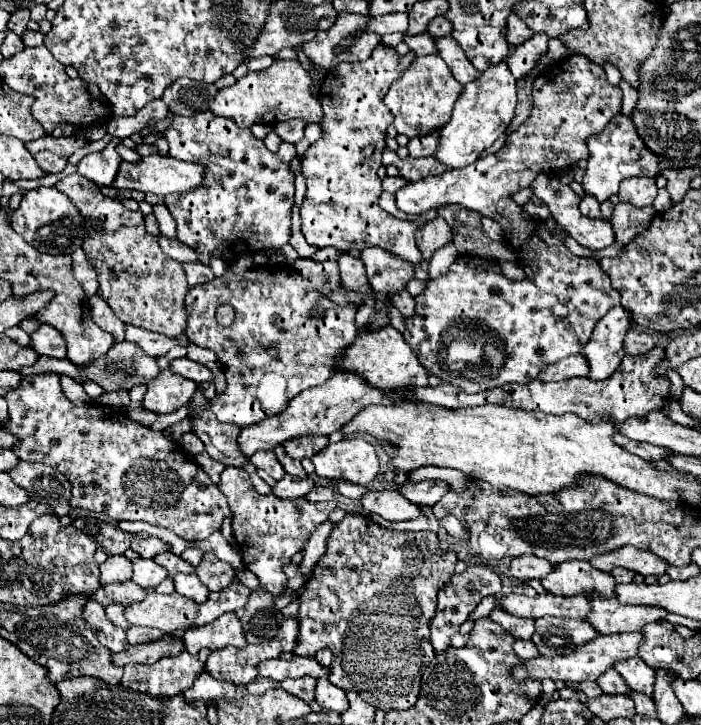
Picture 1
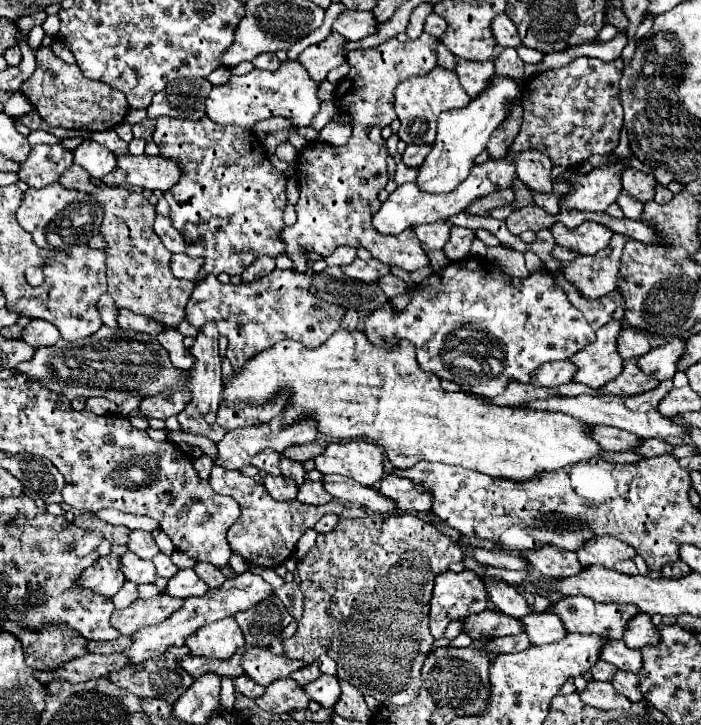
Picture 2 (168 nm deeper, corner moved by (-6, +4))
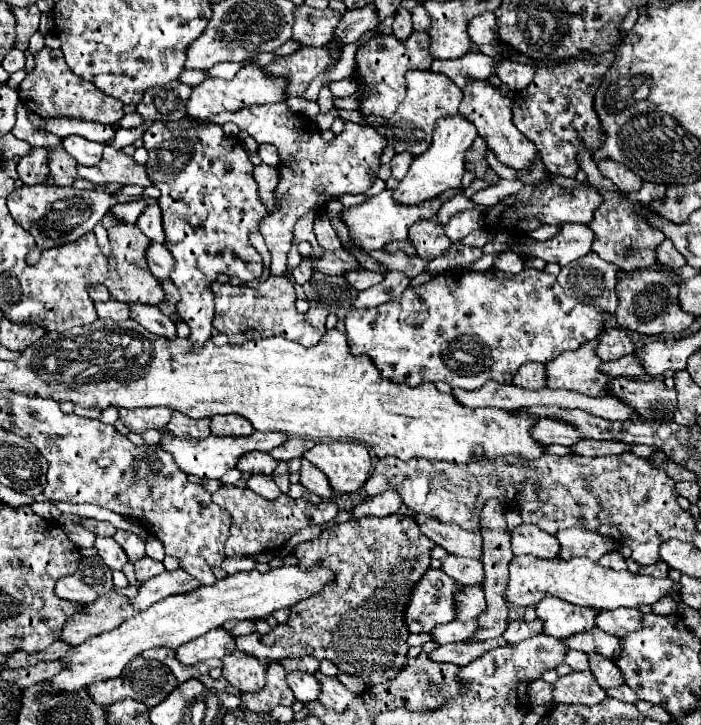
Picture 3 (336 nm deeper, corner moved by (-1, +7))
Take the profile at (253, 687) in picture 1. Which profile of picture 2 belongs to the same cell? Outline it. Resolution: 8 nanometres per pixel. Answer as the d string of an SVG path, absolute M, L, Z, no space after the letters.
M248 676L234 678L232 682L234 682L236 690L240 690L240 692L242 692L244 696L248 696L248 698L260 698L260 696L262 696L262 692L264 692L264 686L256 684L256 682L254 682L254 680L250 680Z

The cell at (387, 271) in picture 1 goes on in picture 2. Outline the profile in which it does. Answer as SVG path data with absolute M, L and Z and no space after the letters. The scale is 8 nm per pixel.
M356 258L352 264L344 266L342 270L348 278L360 280L360 282L378 282L378 278L390 274L390 266L384 262L376 262L376 258L370 258L370 260Z

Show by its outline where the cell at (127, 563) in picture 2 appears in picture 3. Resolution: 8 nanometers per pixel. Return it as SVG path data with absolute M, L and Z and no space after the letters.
M97 537L95 543L93 543L93 547L97 549L97 553L103 559L103 563L107 567L111 567L111 569L119 569L121 571L123 565L129 561L127 555L123 553L123 549L111 537Z

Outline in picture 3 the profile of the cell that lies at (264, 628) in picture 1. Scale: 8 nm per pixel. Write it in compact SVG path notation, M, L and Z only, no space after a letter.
M227 621L221 625L223 629L227 629L233 637L237 635L247 635L247 633L253 633L255 627L253 627L253 621Z

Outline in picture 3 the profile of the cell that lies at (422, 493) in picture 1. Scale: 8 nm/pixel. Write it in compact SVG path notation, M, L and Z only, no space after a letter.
M385 491L379 493L375 497L367 497L363 503L355 505L351 515L353 519L361 519L361 517L387 517L391 513L397 513L397 509L401 507L401 499L395 491Z

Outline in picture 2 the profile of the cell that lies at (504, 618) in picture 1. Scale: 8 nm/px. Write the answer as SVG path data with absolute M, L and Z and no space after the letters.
M486 608L484 612L466 618L464 630L472 638L482 638L482 636L498 638L498 636L520 634L520 632L524 632L524 626L522 626L522 620L518 620L518 618L512 618L512 616L502 614L498 610Z

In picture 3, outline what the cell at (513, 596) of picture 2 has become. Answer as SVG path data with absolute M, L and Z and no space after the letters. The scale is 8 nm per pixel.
M447 555L441 559L441 571L445 571L449 577L453 577L457 583L463 585L483 583L483 563L477 559Z

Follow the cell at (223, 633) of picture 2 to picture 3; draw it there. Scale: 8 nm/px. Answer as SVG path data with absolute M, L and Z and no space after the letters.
M217 627L217 629L211 629L207 635L193 639L191 643L179 647L175 653L181 663L195 665L195 663L207 661L211 657L223 659L231 649L235 649L235 641L233 641L231 633Z

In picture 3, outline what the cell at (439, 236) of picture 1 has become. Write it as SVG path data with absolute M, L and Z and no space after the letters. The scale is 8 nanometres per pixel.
M435 221L415 223L409 229L409 241L415 247L415 253L425 261L445 255L451 247L451 239L447 239L443 227L437 225Z

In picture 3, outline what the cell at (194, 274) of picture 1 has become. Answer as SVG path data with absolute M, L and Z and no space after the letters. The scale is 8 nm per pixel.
M151 243L147 249L147 267L157 279L167 279L169 271L173 271L173 257L165 245Z

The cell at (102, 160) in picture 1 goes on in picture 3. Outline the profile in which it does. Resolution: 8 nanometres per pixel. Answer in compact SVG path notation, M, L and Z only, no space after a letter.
M69 135L63 139L63 147L69 155L73 155L77 159L77 163L81 165L93 165L99 163L101 159L101 151L103 145L101 143L91 143L79 135Z

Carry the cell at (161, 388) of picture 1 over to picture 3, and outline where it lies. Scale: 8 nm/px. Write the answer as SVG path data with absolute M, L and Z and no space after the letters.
M151 407L151 409L119 409L119 419L131 433L143 433L147 429L165 429L171 419L169 407Z

